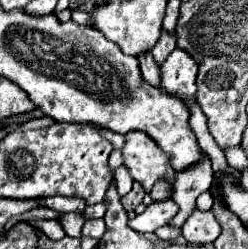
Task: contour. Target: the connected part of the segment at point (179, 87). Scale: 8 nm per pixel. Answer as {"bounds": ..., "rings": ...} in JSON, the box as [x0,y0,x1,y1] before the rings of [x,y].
{"bounds":[161,49,197,99],"rings":[[[175,49],[161,65],[161,87],[179,99],[195,99],[197,63],[183,49]]]}

